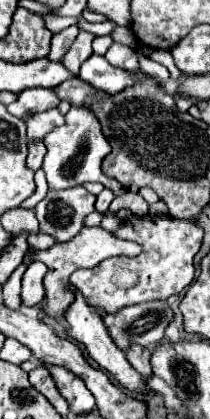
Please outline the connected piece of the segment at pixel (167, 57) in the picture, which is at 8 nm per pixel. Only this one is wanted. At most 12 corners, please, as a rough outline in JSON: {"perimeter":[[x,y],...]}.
{"perimeter":[[154,50],[152,60],[168,68],[171,79],[181,72],[176,67],[170,51]]}

